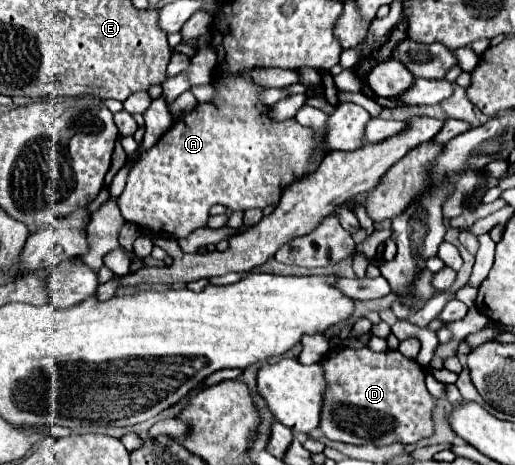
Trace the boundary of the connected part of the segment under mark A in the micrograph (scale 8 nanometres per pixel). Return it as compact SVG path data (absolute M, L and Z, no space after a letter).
M217 80L217 84L217 98L197 104L197 108L179 118L153 148L139 156L137 164L129 172L123 194L117 198L125 220L147 226L159 234L187 238L191 232L207 224L209 208L213 204L225 204L231 210L265 208L267 204L277 204L281 192L293 180L305 176L305 168L315 146L313 130L301 126L293 118L273 122L269 118L269 108L259 102L261 88L247 80Z

